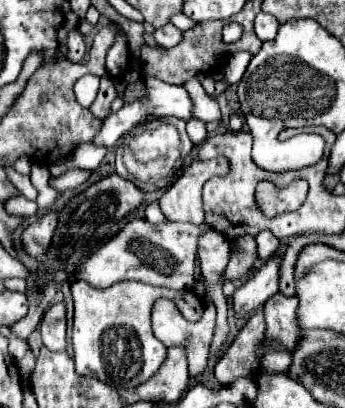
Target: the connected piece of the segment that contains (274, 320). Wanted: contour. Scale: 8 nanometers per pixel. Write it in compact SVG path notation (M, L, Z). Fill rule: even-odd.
M282 293L272 295L272 297L264 303L264 317L266 317L266 339L264 339L264 343L266 343L268 339L274 339L276 345L286 347L286 349L290 349L290 351L294 349L294 343L296 343L296 339L298 339L298 335L300 335L300 329L298 329L298 325L294 323L294 319L296 319L296 305L298 305L298 301L296 301L294 297L286 297L286 295L282 295Z

